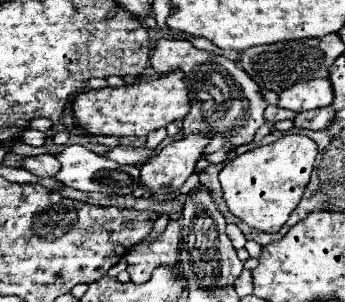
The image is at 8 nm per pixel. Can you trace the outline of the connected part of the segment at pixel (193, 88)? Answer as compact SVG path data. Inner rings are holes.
M159 39L151 53L151 65L161 75L171 73L175 69L185 73L191 111L183 119L183 133L207 135L209 145L205 147L205 155L223 149L225 143L231 143L233 147L247 145L253 141L257 129L265 125L263 111L269 103L261 95L259 85L249 77L249 73L239 67L239 63L209 51L195 49L191 41L185 39Z

